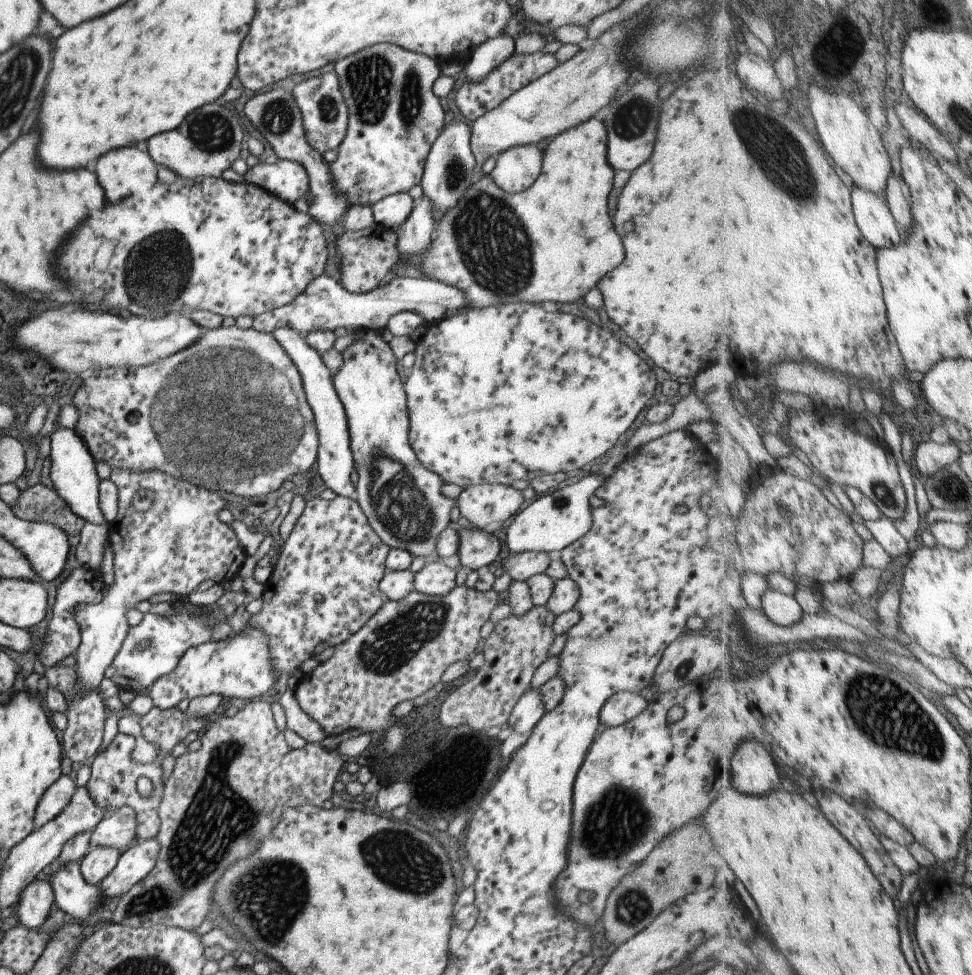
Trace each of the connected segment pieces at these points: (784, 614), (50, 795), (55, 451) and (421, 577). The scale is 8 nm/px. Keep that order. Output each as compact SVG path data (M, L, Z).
M767 590L763 596L764 609L772 622L783 627L796 626L806 618L796 596L788 596L776 590Z
M61 775L42 796L34 812L34 828L44 826L49 820L52 820L58 813L64 810L68 800L76 792L76 782L68 775Z
M57 425L54 433L50 436L50 440L50 479L53 483L54 492L68 504L68 508L71 508L76 516L81 516L86 521L93 522L107 530L106 518L100 510L99 478L96 473L96 462L94 462L90 450L88 450L88 446L76 434L76 429L62 428L62 426Z
M437 559L429 560L424 567L414 573L414 591L428 596L444 596L455 587L457 573Z

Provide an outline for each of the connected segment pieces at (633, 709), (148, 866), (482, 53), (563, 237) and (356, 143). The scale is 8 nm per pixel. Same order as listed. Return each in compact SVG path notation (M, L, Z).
M618 692L606 701L599 714L600 728L612 728L630 722L648 706L637 693Z
M152 837L140 839L137 844L121 853L112 872L98 886L102 896L120 899L135 884L144 880L156 866L160 849L157 838Z
M506 32L486 40L484 44L478 44L478 48L474 48L474 54L470 54L470 60L464 64L465 80L476 82L484 80L512 54L514 54L514 39Z
M601 115L592 116L582 124L560 132L549 140L543 151L544 170L542 170L540 178L524 192L508 194L500 186L494 184L490 175L478 173L475 183L464 192L464 196L458 200L458 204L452 210L448 210L444 214L444 218L438 222L433 235L434 240L431 240L426 250L422 250L422 254L411 261L408 273L423 278L436 279L458 288L458 290L464 292L470 308L484 308L484 306L496 306L496 304L508 304L508 302L532 302L532 304L562 302L562 304L570 304L570 302L576 302L582 296L586 296L586 292L592 290L598 284L598 280L602 279L602 276L606 276L610 270L614 270L624 260L624 244L622 244L620 234L612 226L612 218L610 218L610 212L608 212L608 194L610 194L612 182L614 182L614 168L608 164L607 132Z
M380 43L336 62L340 90L348 108L348 128L335 159L328 163L336 190L353 206L374 206L385 196L420 185L432 145L446 114L432 90L441 75L432 57Z

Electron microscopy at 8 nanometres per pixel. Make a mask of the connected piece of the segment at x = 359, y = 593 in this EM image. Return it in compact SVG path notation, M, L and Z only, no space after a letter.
M337 495L333 500L325 500L319 497L309 500L305 504L302 515L298 518L288 538L286 538L277 564L273 566L270 580L264 584L265 588L261 596L263 607L260 612L252 615L248 622L248 625L254 626L254 628L258 628L258 630L262 630L262 632L268 634L268 648L270 648L270 658L272 658L272 666L274 666L272 672L278 672L279 676L282 674L292 674L300 668L302 662L306 662L308 658L315 656L316 653L314 650L316 650L318 644L328 644L328 646L334 647L350 638L353 634L356 634L360 628L364 628L364 624L380 610L380 607L386 601L379 584L387 570L386 558L389 549L390 547L384 544L384 541L380 540L380 537L374 532L374 529L370 526L368 517L360 510L360 505L354 498Z

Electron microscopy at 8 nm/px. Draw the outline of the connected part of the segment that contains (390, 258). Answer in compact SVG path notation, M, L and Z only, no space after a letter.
M378 223L363 230L347 230L338 237L335 249L341 278L340 284L350 294L367 293L378 288L388 271L394 269L400 260L400 254L396 248L395 231L387 230Z

